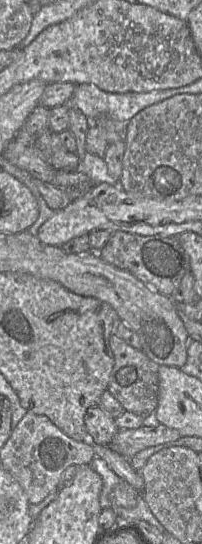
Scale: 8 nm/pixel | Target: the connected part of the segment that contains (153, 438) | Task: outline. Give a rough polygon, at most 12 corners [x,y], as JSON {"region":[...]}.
{"region":[[160,423],[119,430],[108,446],[131,459],[182,436]]}

